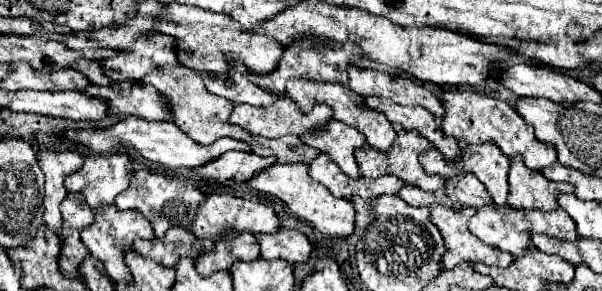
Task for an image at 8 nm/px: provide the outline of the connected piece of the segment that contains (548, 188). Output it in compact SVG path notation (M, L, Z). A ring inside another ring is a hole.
M521 157L511 159L509 169L509 205L515 209L539 209L539 211L555 211L559 209L557 197L565 193L573 193L575 187L567 183L547 181L537 171L531 171Z

